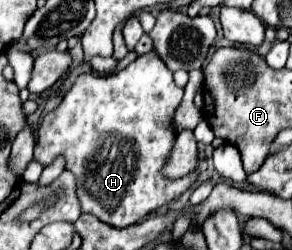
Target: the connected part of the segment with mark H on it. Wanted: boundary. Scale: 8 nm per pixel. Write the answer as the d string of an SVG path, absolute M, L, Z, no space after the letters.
M154 51L140 55L128 67L110 77L94 77L92 73L82 73L72 89L64 95L62 103L44 117L38 129L34 157L44 165L50 165L58 153L66 157L66 169L70 169L78 179L78 199L82 203L82 213L90 213L100 221L106 221L106 225L114 225L116 229L134 225L144 217L154 215L170 201L178 199L198 179L196 169L180 179L168 179L162 173L176 143L176 131L172 123L182 95L184 89L174 83L172 71L162 65L160 57Z

